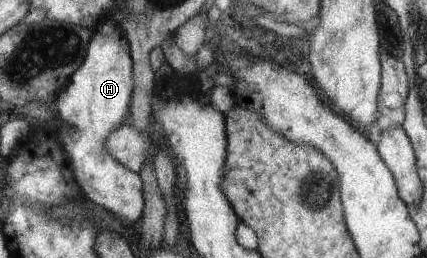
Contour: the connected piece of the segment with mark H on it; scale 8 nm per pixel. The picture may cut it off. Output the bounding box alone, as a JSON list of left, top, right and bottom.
[55,17,145,223]

